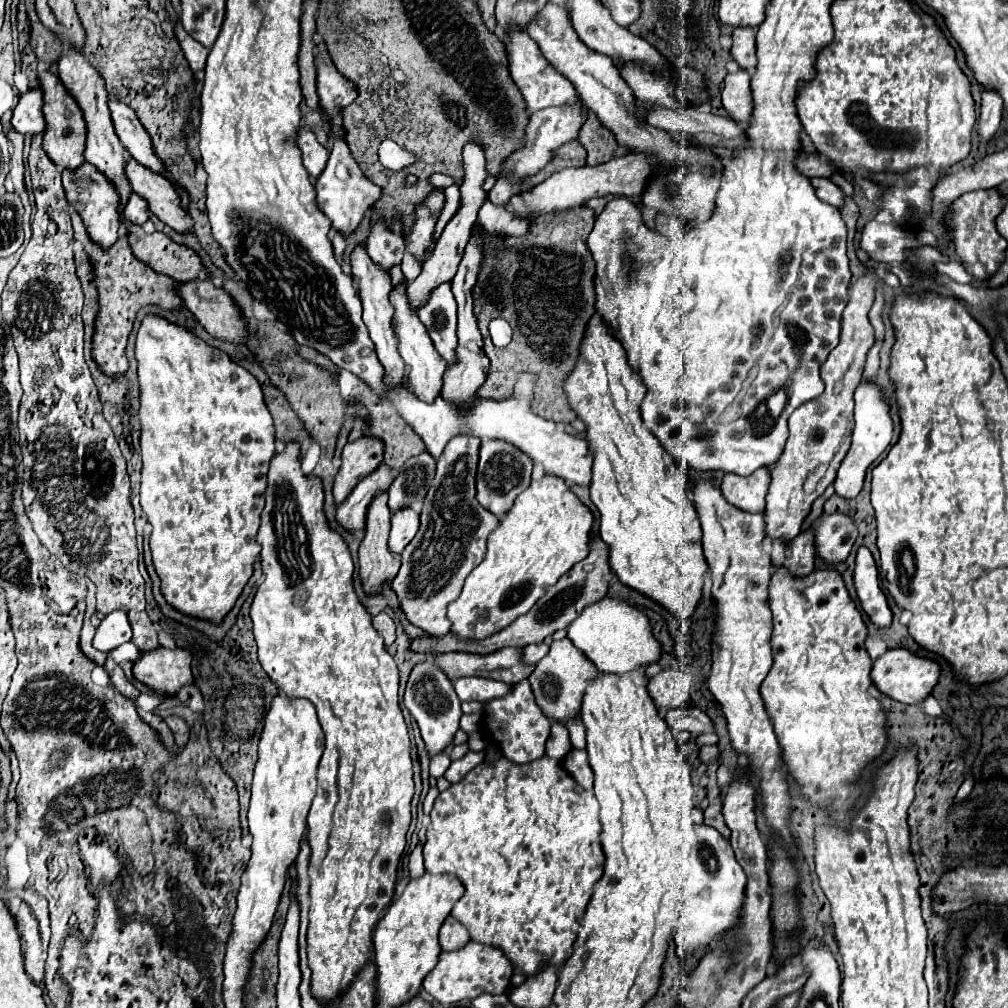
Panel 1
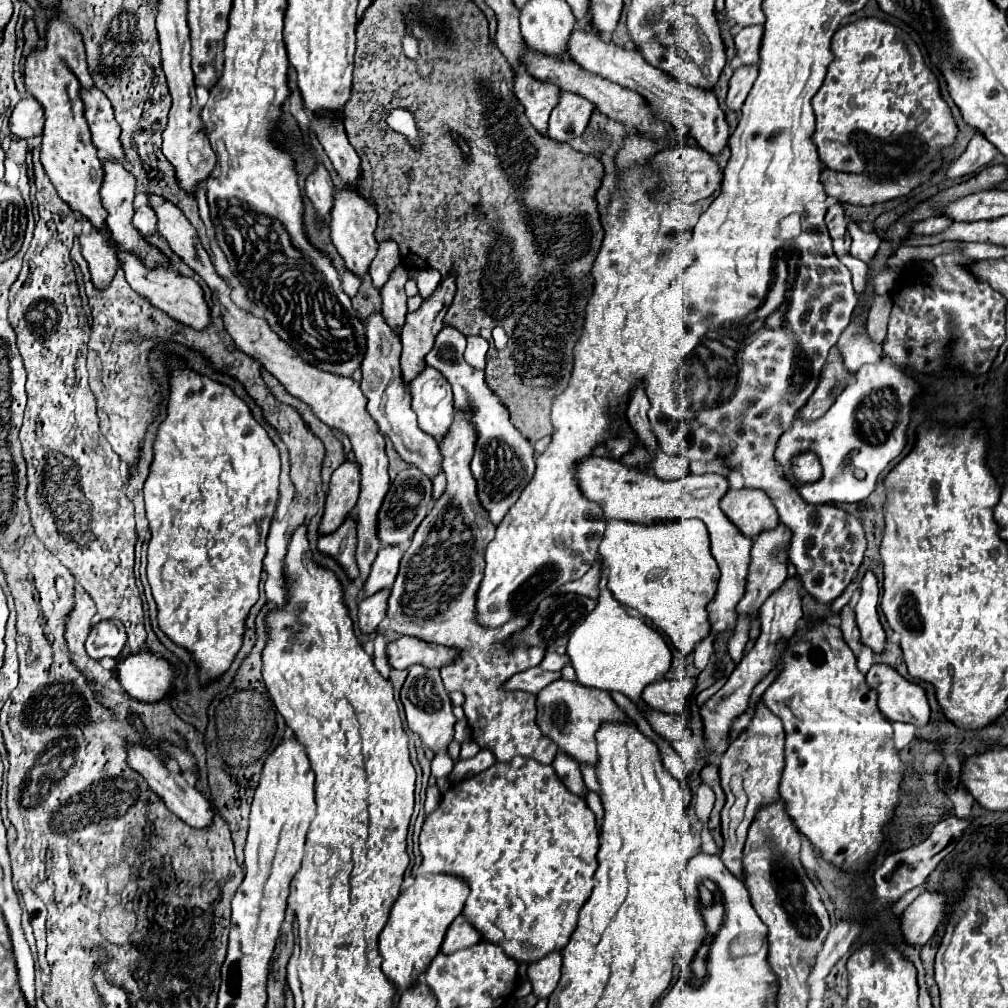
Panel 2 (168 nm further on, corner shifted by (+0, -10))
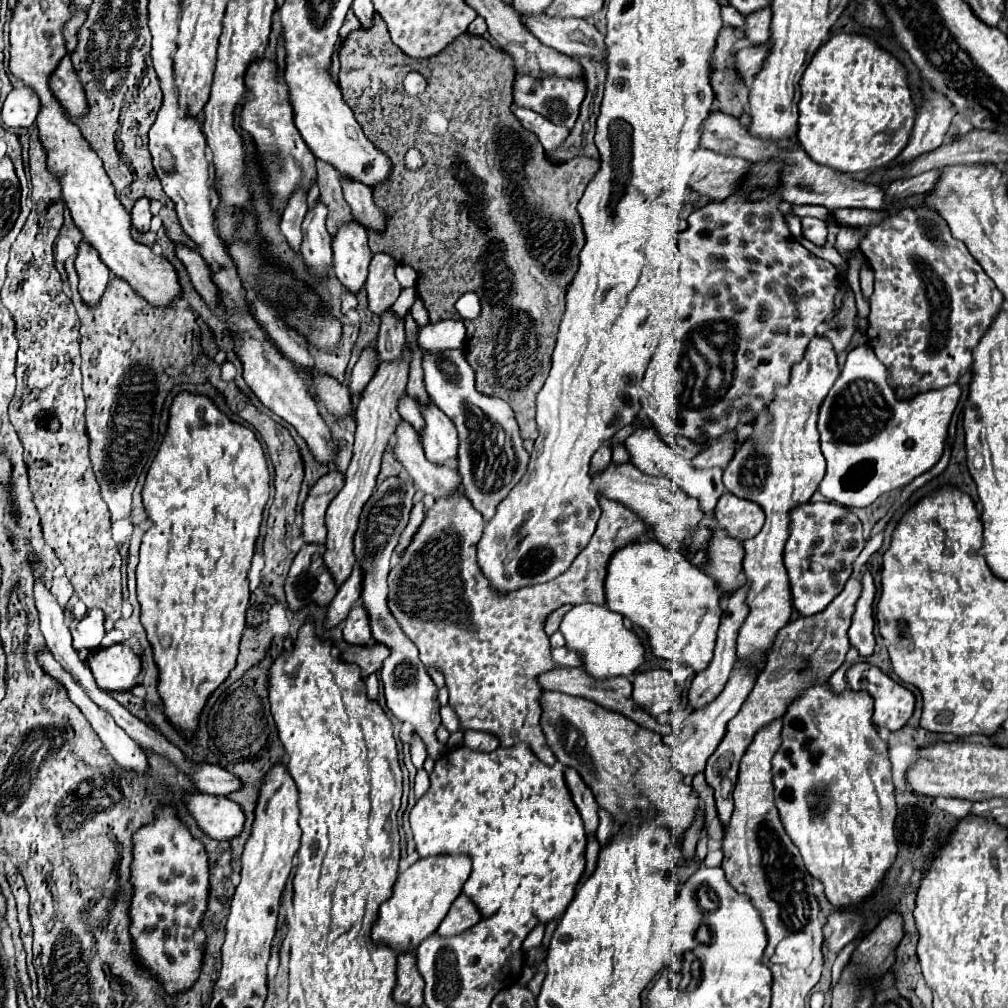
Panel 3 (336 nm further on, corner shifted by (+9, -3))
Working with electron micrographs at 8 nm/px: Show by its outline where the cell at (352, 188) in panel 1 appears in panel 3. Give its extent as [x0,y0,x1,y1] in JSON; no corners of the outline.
[333,221,373,293]

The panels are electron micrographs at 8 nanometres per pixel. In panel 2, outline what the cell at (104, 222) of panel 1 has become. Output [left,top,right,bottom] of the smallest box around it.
[82,220,118,290]

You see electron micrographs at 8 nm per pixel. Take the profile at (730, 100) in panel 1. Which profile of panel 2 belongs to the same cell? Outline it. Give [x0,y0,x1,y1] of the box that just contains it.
[726,64,758,110]

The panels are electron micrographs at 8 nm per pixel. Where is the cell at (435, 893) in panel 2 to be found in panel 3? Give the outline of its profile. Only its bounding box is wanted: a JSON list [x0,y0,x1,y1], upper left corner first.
[371,855,471,953]

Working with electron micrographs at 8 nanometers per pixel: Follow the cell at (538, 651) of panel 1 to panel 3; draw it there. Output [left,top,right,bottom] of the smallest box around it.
[551,647,581,667]

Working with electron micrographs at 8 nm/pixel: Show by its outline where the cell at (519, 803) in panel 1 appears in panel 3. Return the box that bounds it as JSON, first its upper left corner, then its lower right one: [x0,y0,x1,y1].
[409,743,587,925]

